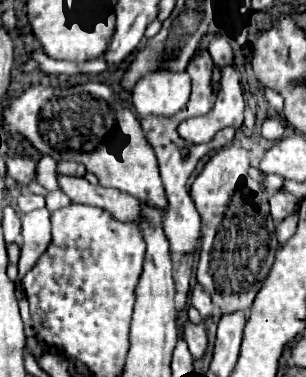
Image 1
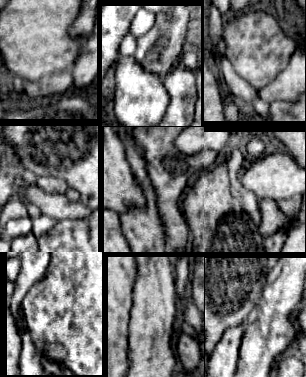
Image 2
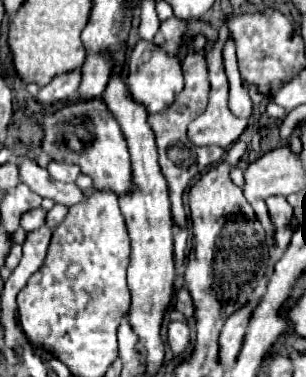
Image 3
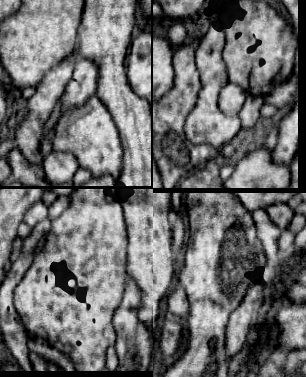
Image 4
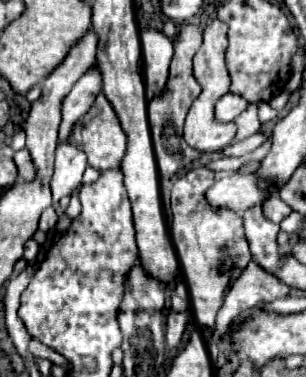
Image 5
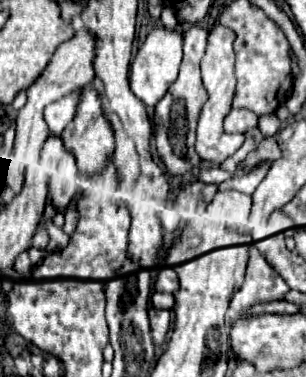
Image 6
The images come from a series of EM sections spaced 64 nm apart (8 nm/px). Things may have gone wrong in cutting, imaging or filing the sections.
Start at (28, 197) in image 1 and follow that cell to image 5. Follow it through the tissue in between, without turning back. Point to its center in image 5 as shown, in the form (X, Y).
(48, 220)

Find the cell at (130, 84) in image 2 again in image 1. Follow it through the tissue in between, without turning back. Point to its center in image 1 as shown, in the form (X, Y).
(163, 92)

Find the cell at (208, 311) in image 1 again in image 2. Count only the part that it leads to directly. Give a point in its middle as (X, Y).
(192, 315)

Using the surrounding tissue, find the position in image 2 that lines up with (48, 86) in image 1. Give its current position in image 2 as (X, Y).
(27, 100)

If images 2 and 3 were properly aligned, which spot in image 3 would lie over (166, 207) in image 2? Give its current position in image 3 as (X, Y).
(170, 202)

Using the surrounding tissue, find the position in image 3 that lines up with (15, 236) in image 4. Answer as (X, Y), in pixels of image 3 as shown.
(16, 242)

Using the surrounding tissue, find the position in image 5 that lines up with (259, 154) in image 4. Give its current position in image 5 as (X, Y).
(258, 157)

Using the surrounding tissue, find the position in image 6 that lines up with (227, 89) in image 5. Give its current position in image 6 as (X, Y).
(234, 98)

